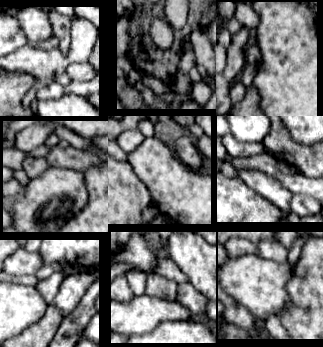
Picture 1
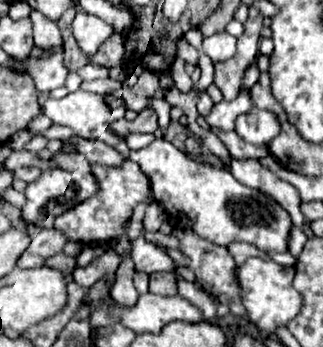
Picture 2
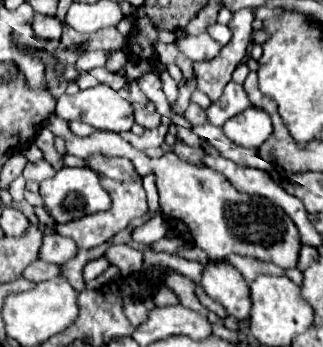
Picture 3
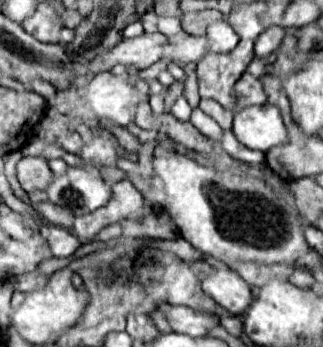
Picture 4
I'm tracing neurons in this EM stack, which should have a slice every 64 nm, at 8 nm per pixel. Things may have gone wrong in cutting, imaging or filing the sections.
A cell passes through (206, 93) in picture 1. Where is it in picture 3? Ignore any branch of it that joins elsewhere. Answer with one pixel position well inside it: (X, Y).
(196, 114)

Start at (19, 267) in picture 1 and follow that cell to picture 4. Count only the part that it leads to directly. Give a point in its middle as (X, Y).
(63, 243)

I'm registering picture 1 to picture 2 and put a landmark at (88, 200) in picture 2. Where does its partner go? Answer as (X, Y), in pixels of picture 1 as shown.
(86, 213)

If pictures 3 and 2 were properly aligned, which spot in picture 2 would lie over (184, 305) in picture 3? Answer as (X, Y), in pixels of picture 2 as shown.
(180, 293)

